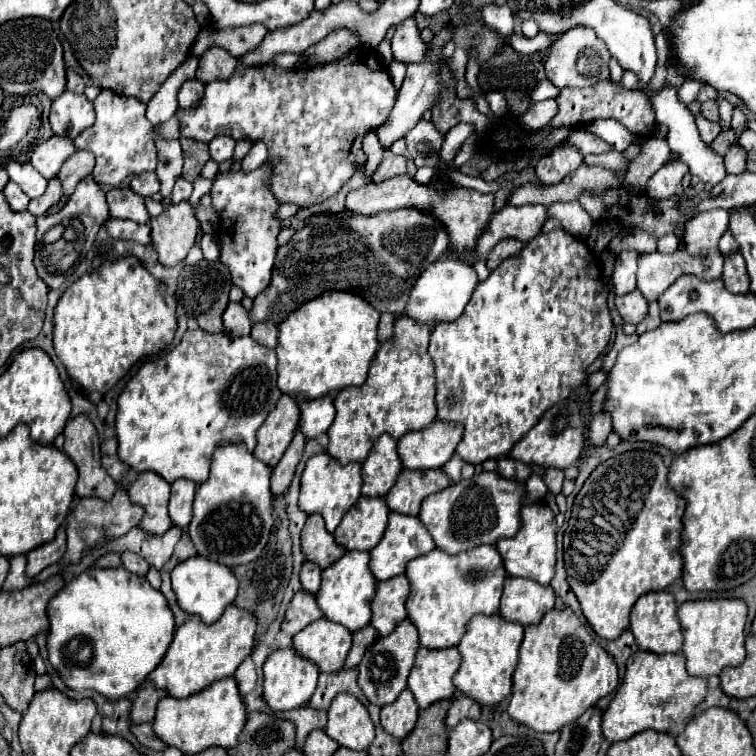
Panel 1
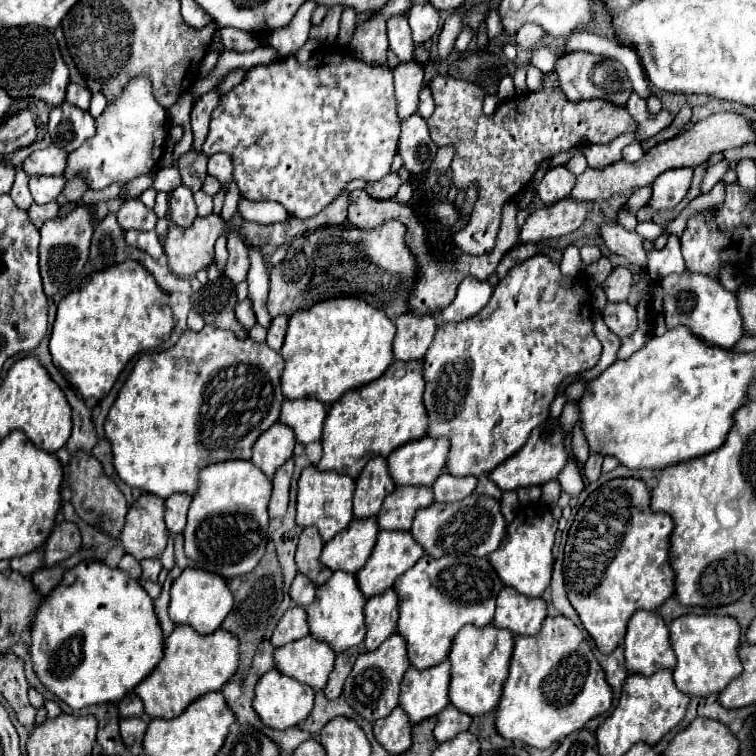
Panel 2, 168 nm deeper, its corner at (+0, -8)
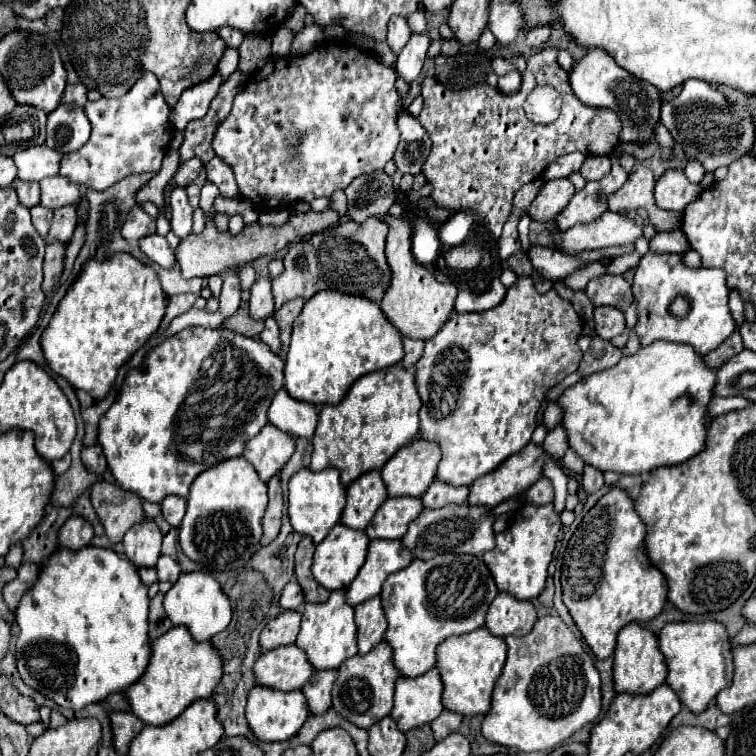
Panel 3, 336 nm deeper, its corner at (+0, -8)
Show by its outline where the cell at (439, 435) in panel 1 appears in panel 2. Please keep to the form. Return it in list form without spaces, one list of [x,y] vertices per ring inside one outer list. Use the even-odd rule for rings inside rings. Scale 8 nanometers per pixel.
[[[424,436],[408,442],[388,456],[388,470],[396,486],[432,486],[444,472],[448,440]]]

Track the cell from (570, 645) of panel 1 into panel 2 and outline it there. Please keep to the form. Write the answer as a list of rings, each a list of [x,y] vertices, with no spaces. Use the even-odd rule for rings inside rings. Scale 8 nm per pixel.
[[[566,616],[546,618],[536,636],[514,636],[508,680],[496,710],[496,732],[534,748],[550,748],[568,734],[604,714],[612,704],[612,688],[596,662],[582,630]]]

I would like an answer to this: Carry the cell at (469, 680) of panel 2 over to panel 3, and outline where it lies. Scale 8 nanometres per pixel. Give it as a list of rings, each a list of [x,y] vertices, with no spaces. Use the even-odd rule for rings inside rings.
[[[478,628],[470,634],[452,636],[438,646],[438,662],[436,668],[440,670],[444,682],[442,702],[444,708],[458,712],[462,716],[486,714],[490,710],[490,698],[494,684],[506,664],[506,642],[502,636],[492,636],[488,628]]]

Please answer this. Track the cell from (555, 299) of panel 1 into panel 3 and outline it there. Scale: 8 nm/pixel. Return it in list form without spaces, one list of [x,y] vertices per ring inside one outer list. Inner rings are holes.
[[[526,276],[526,278],[518,278],[516,284],[512,284],[508,290],[506,290],[506,296],[504,300],[492,308],[492,310],[486,310],[486,312],[472,312],[472,314],[454,314],[446,324],[444,328],[438,332],[438,336],[434,336],[432,340],[426,340],[426,348],[424,348],[424,356],[418,360],[416,364],[416,386],[418,386],[418,394],[422,398],[422,408],[420,408],[420,432],[424,440],[430,440],[430,442],[436,442],[442,450],[442,460],[438,464],[438,478],[442,482],[448,482],[452,486],[470,486],[476,478],[492,472],[494,468],[498,468],[498,464],[502,464],[508,456],[520,452],[532,438],[532,432],[536,428],[536,416],[538,416],[538,410],[542,406],[542,400],[546,398],[548,390],[554,388],[558,382],[562,382],[568,374],[576,372],[578,366],[580,366],[580,360],[582,360],[582,352],[578,348],[578,338],[582,336],[582,320],[580,316],[576,314],[574,306],[560,298],[556,290],[548,290],[546,294],[540,294],[536,288],[534,288],[534,278],[532,276]]]

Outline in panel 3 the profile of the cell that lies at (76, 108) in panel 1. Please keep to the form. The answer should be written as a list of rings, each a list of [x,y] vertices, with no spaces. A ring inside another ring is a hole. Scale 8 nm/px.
[[[60,104],[48,114],[46,146],[58,152],[76,152],[90,138],[90,120],[76,104]]]

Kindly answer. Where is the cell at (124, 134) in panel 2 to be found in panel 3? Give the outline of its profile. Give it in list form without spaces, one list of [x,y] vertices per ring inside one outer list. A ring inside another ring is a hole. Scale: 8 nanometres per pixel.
[[[142,72],[140,80],[136,80],[136,84],[118,100],[100,98],[98,102],[86,102],[84,112],[92,124],[92,136],[80,150],[64,154],[58,172],[60,176],[92,190],[106,190],[124,176],[160,170],[160,162],[170,146],[172,128],[168,122],[170,106],[152,72]]]

